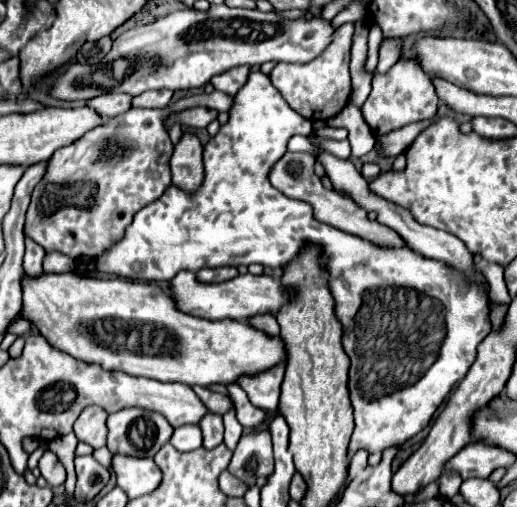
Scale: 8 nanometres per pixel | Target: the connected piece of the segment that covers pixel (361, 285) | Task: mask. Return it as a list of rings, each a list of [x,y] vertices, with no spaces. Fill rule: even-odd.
[[[252,70],[248,82],[234,96],[228,124],[224,124],[218,136],[204,146],[204,180],[200,188],[196,192],[186,192],[178,186],[168,186],[156,202],[136,212],[122,240],[114,242],[96,258],[96,268],[102,274],[114,274],[130,280],[162,282],[172,280],[172,276],[180,270],[198,272],[200,268],[256,262],[264,266],[284,266],[288,260],[296,258],[304,242],[320,244],[328,254],[330,290],[336,300],[338,320],[344,328],[344,352],[352,362],[348,390],[356,426],[350,438],[348,454],[354,454],[360,448],[370,454],[382,452],[384,448],[410,440],[426,428],[442,400],[466,376],[468,368],[476,360],[478,344],[490,334],[490,320],[486,312],[488,300],[476,284],[460,272],[444,268],[438,260],[422,258],[410,248],[380,248],[368,240],[340,232],[338,228],[318,222],[312,216],[312,206],[308,202],[288,198],[276,190],[270,184],[268,174],[286,154],[286,144],[294,134],[312,134],[312,122],[286,104],[268,76]],[[380,288],[386,288],[386,304],[366,304],[364,294]]]

